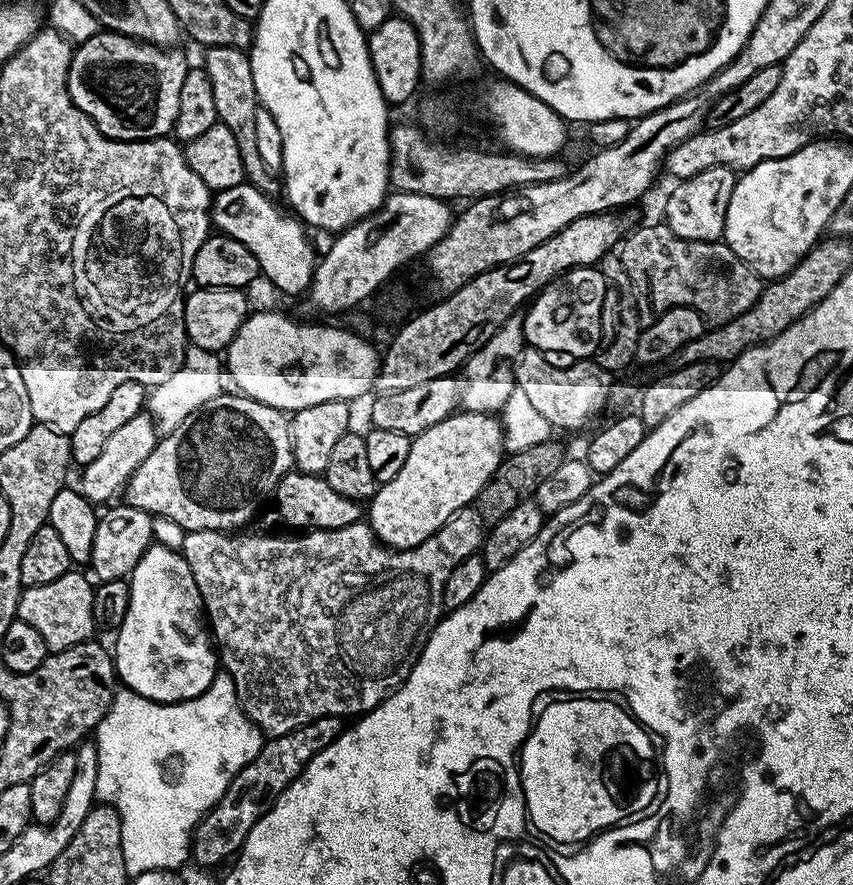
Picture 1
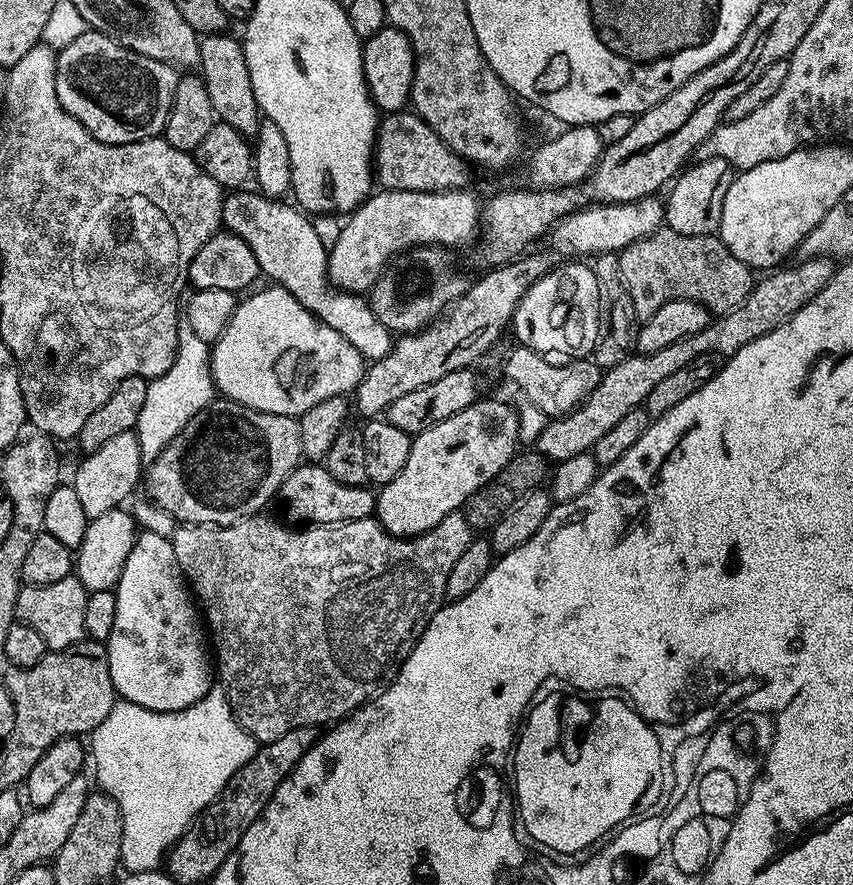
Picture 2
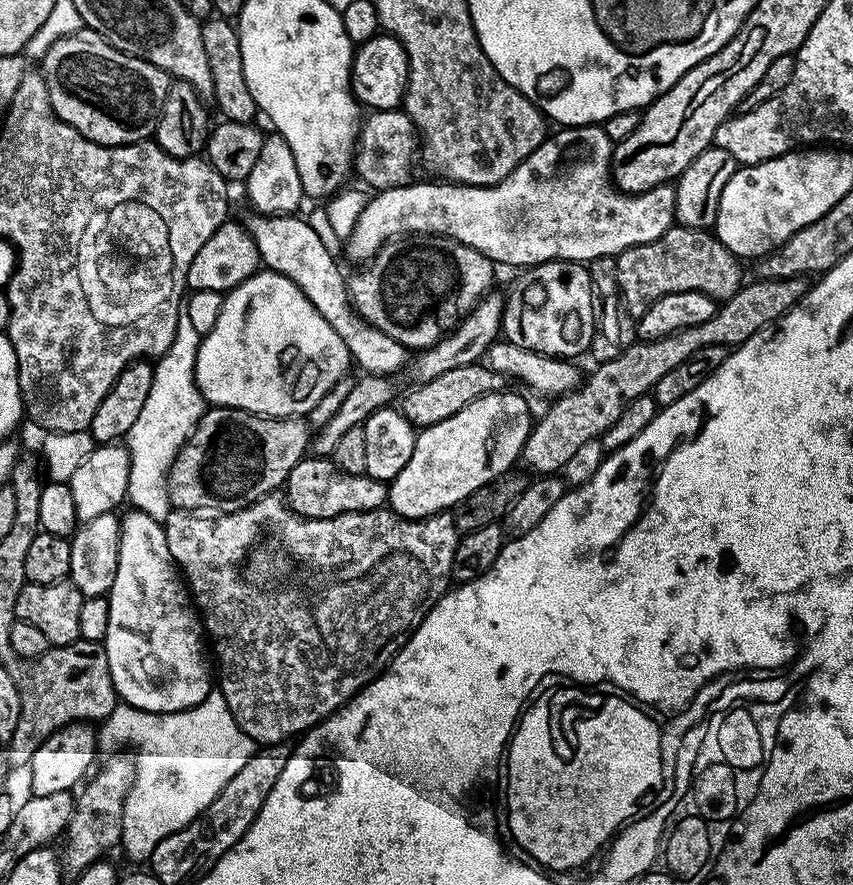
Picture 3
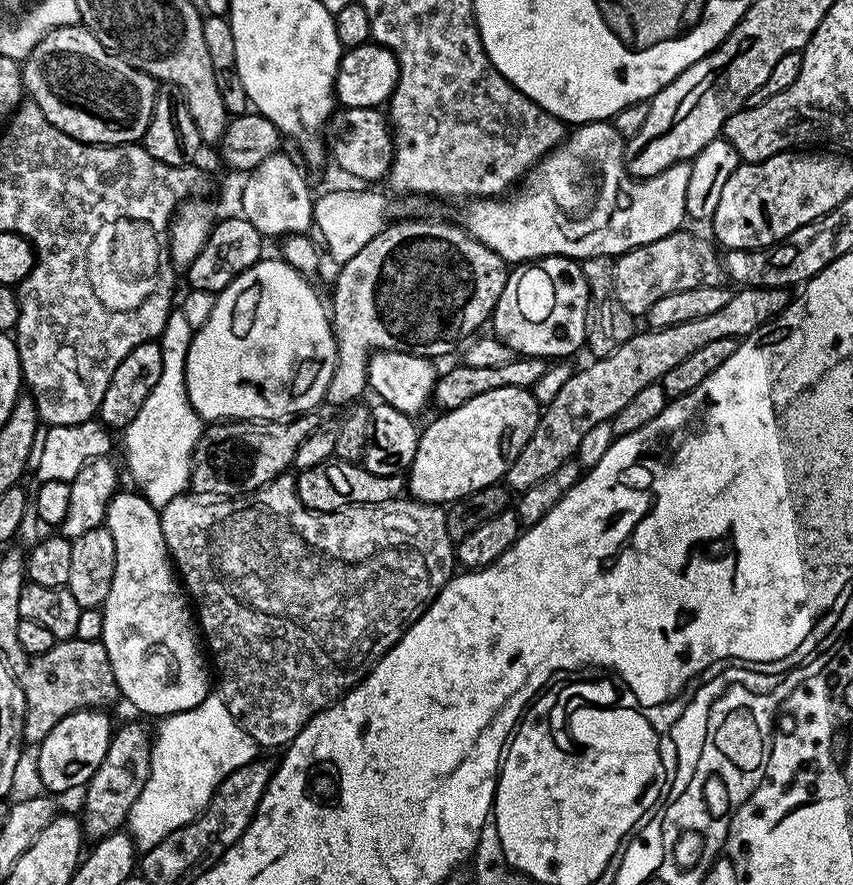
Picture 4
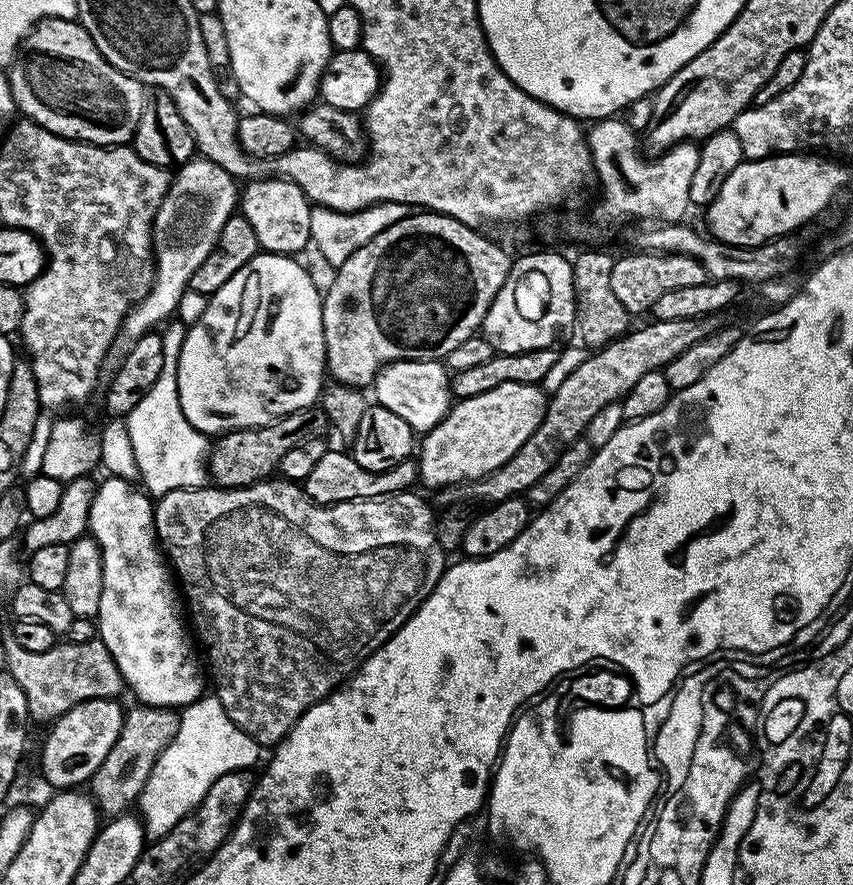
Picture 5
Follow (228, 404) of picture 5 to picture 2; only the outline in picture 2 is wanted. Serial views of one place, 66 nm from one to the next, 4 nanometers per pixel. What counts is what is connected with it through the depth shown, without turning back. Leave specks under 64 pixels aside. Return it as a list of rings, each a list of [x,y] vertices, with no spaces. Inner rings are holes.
[[[279,286],[268,287],[272,288],[253,291],[248,294],[253,296],[245,295],[237,303],[226,330],[222,330],[220,337],[211,345],[212,383],[215,391],[221,397],[245,404],[254,410],[297,418],[310,410],[310,406],[326,398],[351,393],[365,374],[364,357],[358,350],[354,350],[354,346],[350,346],[350,342],[346,342],[346,338],[342,338],[342,334],[338,334],[338,330],[330,330],[330,326],[306,311],[298,298],[294,298],[294,294]]]

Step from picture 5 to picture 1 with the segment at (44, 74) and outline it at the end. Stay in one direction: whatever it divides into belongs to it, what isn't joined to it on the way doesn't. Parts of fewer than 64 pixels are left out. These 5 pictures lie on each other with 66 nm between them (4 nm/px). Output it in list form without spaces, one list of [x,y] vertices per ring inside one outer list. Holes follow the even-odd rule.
[[[100,30],[96,36],[75,45],[68,71],[70,98],[111,140],[167,137],[178,118],[178,98],[190,67],[189,61],[184,61],[183,54],[176,50]]]

